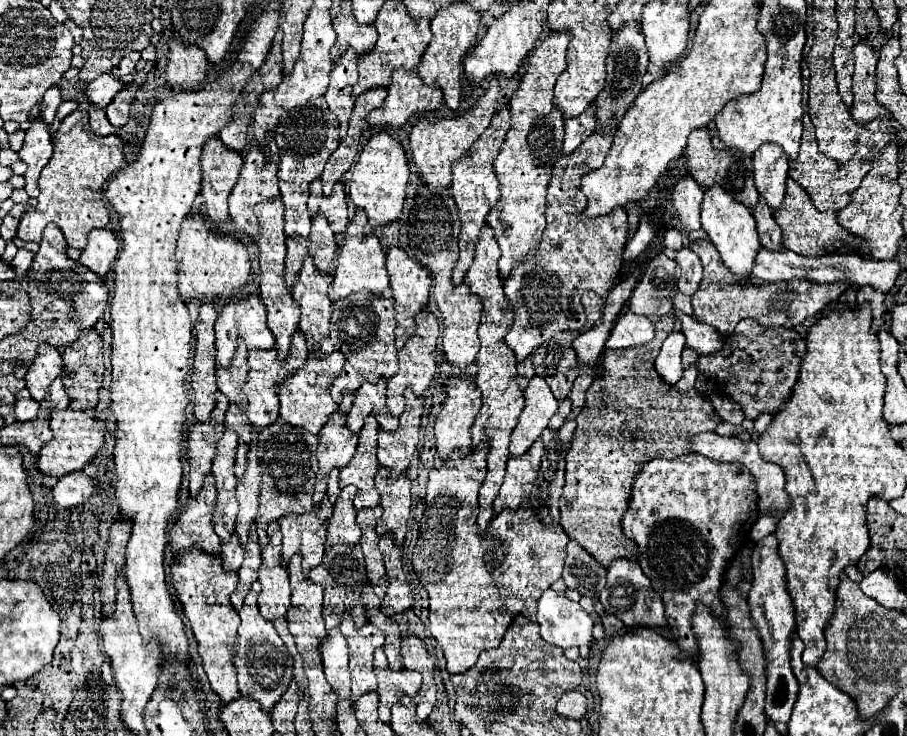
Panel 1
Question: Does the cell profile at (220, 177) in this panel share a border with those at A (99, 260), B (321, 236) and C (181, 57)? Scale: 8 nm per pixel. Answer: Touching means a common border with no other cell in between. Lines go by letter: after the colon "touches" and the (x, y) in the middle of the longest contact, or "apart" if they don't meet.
A: apart
B: apart
C: apart

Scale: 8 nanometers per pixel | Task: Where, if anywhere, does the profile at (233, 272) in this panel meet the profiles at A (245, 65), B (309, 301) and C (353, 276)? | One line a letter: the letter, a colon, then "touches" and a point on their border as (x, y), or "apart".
A: touches (176, 260)
B: apart
C: apart

